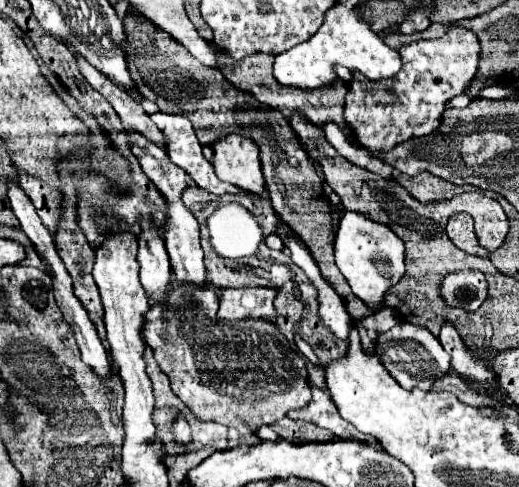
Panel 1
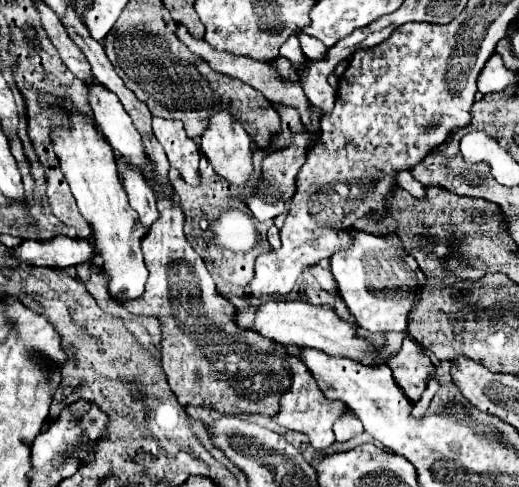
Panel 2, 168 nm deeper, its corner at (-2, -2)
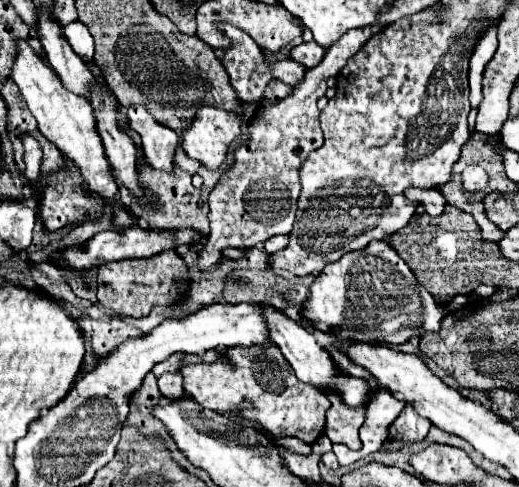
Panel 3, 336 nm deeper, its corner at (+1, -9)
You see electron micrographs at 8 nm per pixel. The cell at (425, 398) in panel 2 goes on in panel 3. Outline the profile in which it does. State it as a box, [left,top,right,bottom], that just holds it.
[388,405,432,443]

